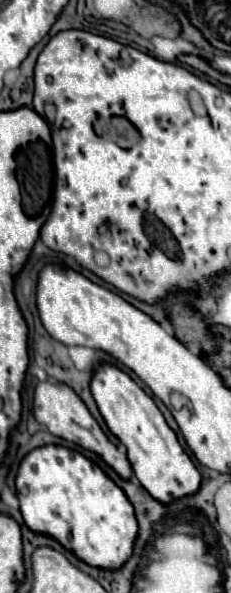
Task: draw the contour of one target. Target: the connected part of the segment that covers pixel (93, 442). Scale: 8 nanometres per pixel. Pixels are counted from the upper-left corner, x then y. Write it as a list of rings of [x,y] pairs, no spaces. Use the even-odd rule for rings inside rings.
[[[48,381],[38,383],[36,393],[34,393],[34,415],[38,419],[40,425],[44,425],[52,435],[76,443],[82,449],[92,451],[94,455],[102,457],[104,463],[108,467],[112,467],[124,481],[132,479],[132,465],[126,457],[126,453],[122,453],[108,437],[106,433],[100,429],[100,425],[96,423],[96,419],[90,415],[90,411],[86,409],[86,405],[80,401],[80,397],[68,387],[68,385],[52,385]]]

